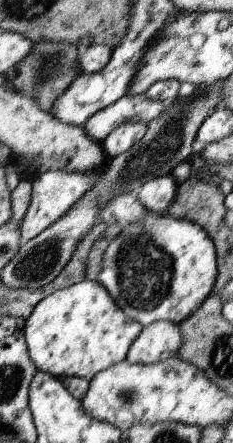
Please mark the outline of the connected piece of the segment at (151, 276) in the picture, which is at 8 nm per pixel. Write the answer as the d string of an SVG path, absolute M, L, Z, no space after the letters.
M147 211L145 218L131 222L127 228L122 227L121 234L107 246L96 281L108 288L109 294L129 318L144 327L157 321L181 324L187 320L211 294L217 273L216 248L204 228L189 220L171 218L166 213Z

